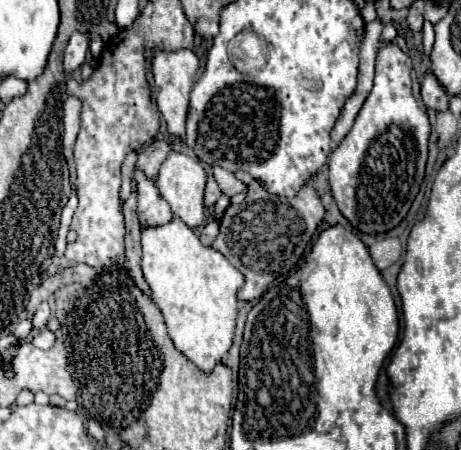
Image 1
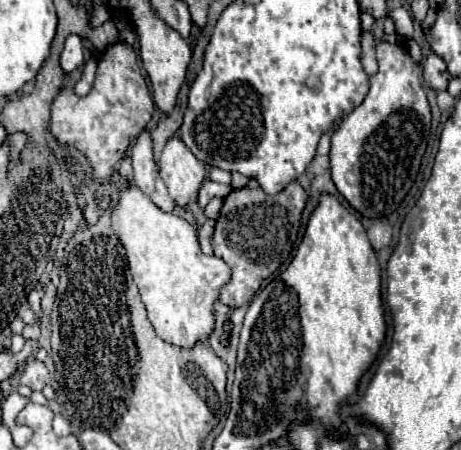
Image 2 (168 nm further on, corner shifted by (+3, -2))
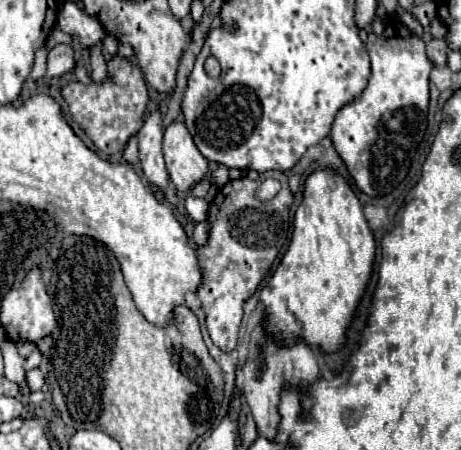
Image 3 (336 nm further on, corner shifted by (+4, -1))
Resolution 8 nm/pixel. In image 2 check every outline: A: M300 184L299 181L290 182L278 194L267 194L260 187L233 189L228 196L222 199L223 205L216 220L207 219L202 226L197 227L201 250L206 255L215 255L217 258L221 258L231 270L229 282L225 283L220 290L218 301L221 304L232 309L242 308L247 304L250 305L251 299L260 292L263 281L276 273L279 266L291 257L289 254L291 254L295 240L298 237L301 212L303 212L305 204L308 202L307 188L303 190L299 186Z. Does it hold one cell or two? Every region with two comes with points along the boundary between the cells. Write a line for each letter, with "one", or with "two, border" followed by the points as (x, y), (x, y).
A: two, border (216, 220), (211, 236), (211, 246), (214, 254)

